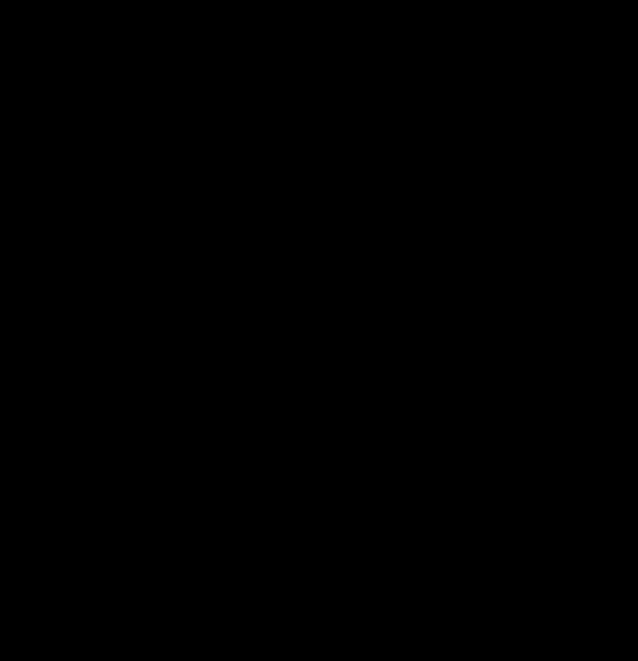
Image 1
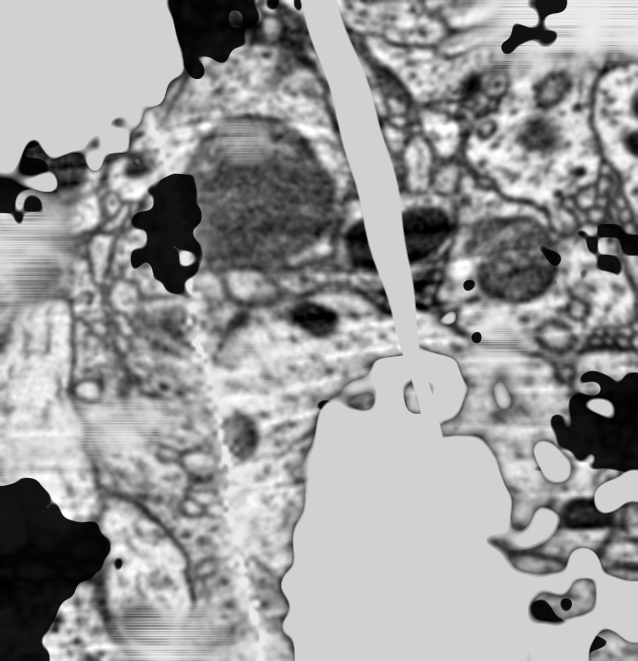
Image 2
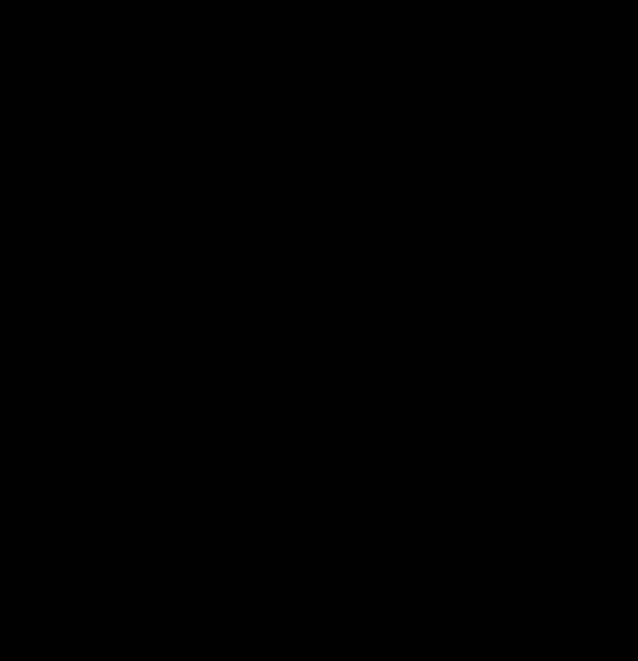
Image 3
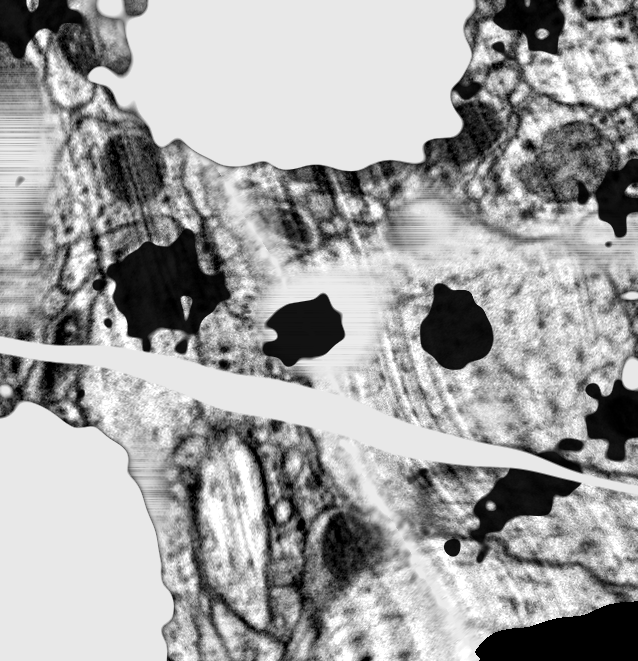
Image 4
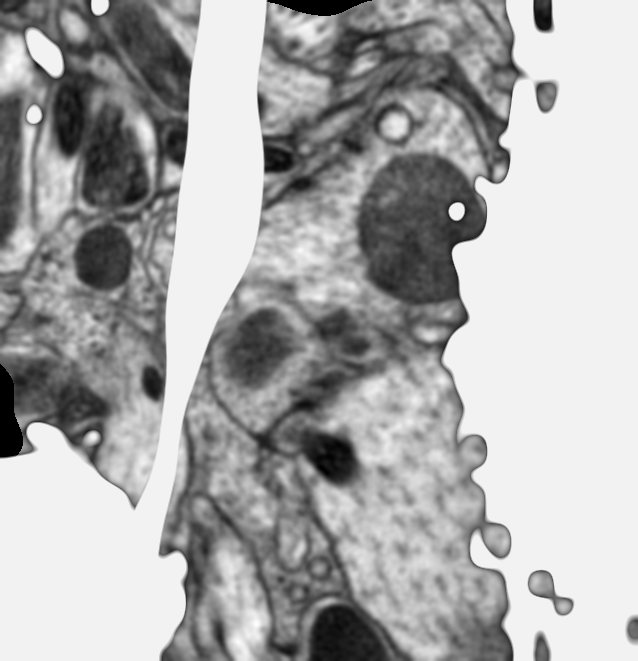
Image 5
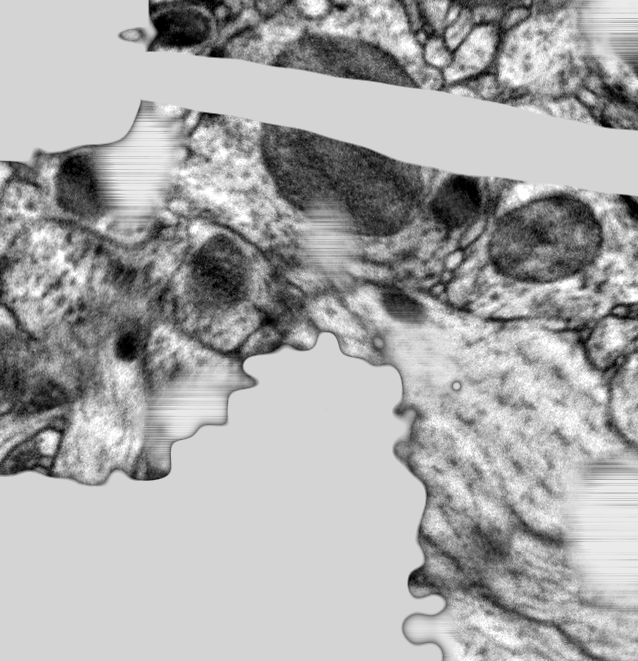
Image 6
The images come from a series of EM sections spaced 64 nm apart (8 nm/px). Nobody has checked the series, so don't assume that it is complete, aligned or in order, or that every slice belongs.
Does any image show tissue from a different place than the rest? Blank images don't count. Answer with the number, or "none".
none

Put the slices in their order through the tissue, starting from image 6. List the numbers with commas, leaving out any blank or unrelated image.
6, 5, 4, 2

